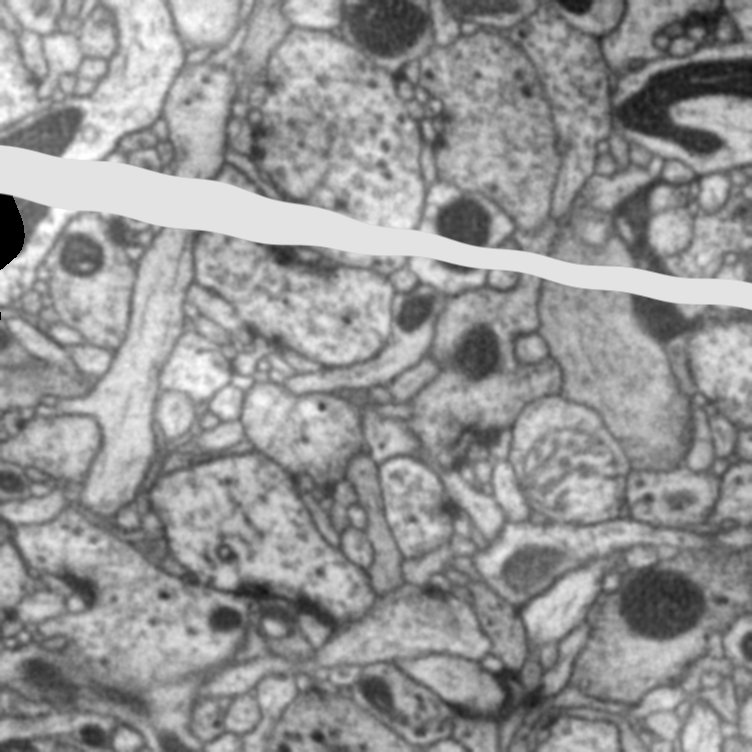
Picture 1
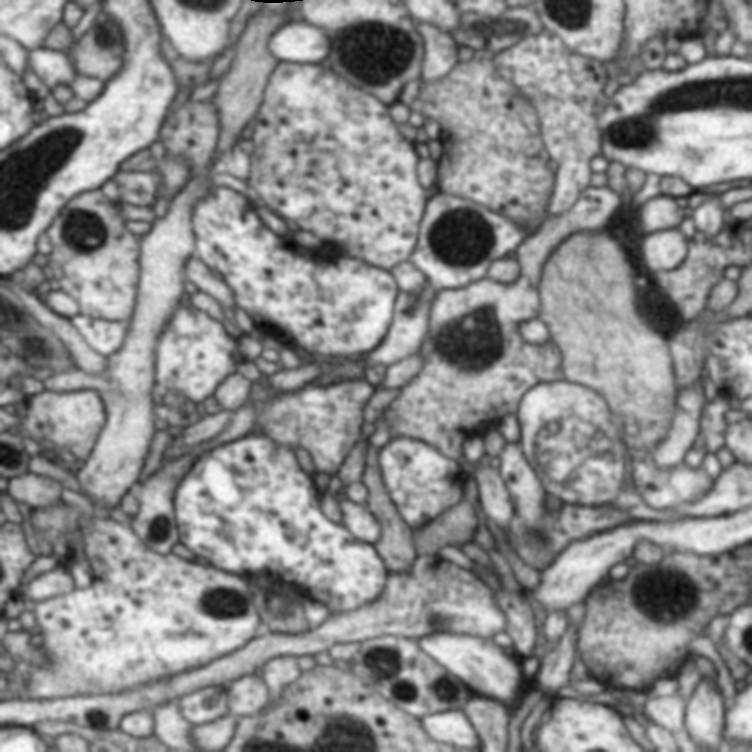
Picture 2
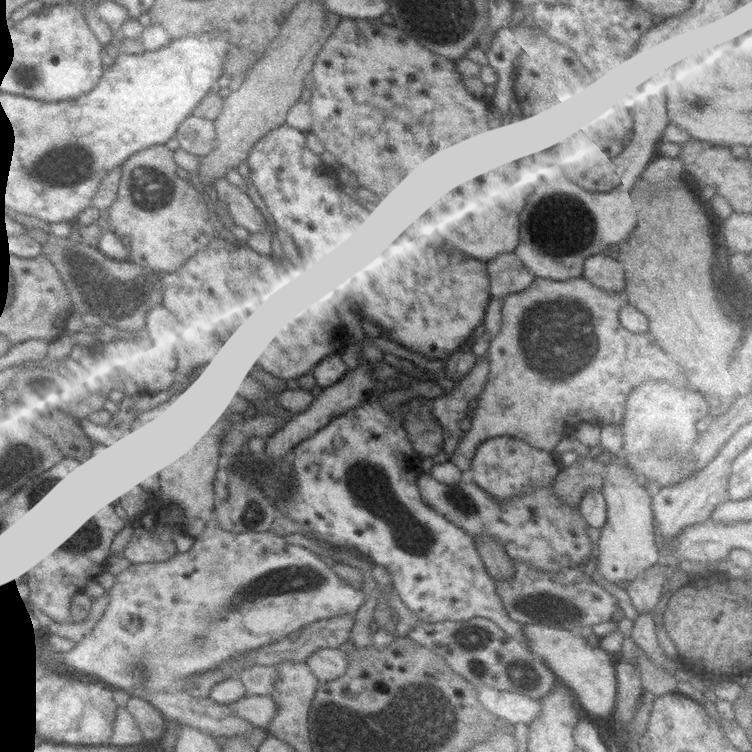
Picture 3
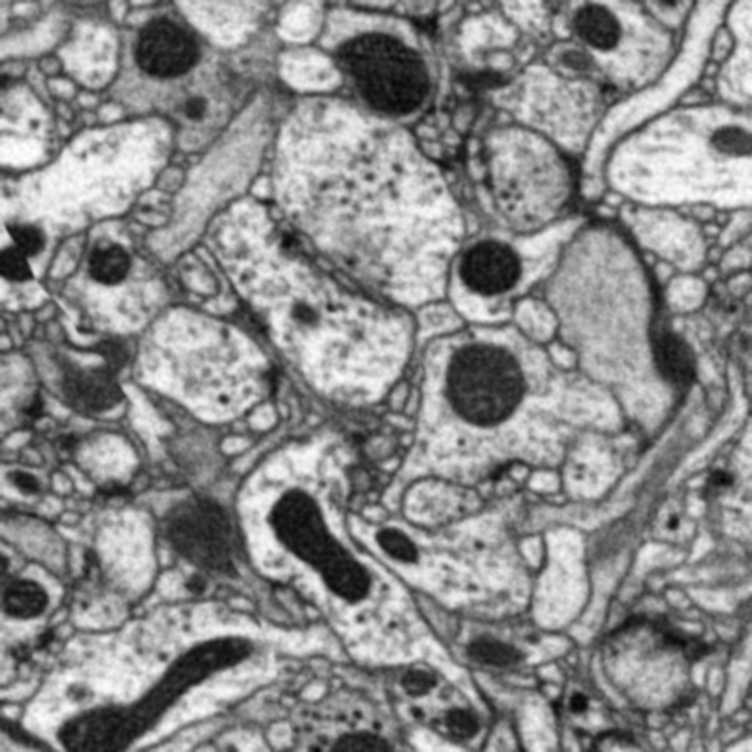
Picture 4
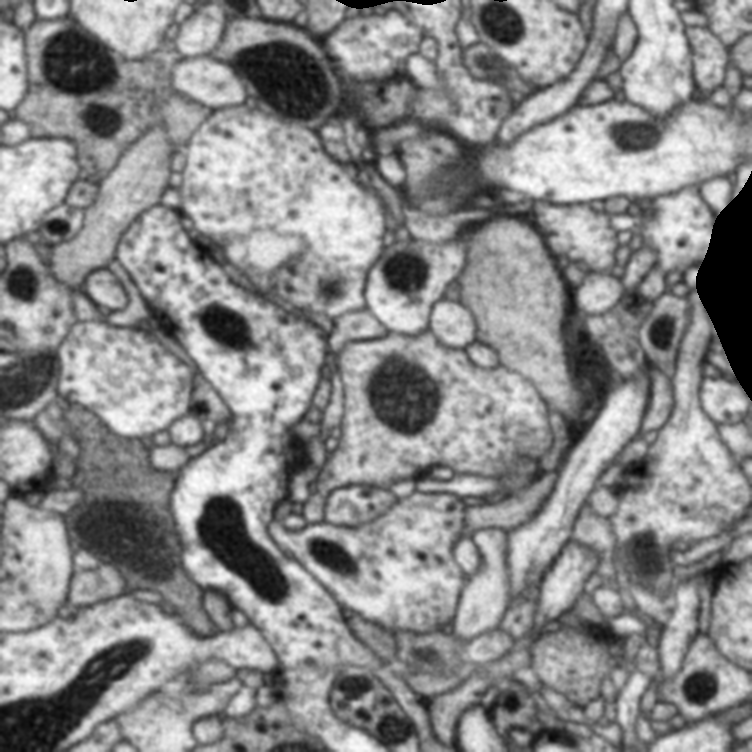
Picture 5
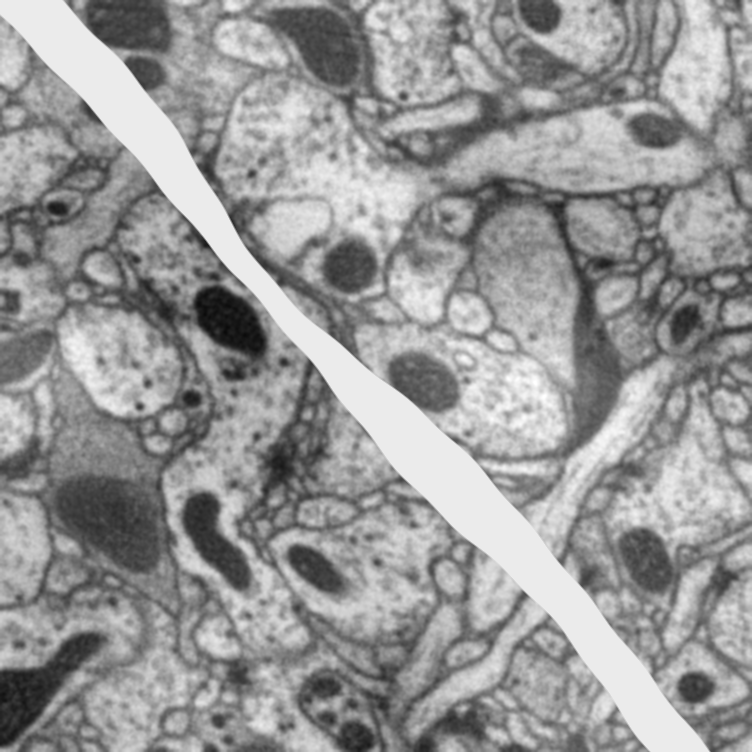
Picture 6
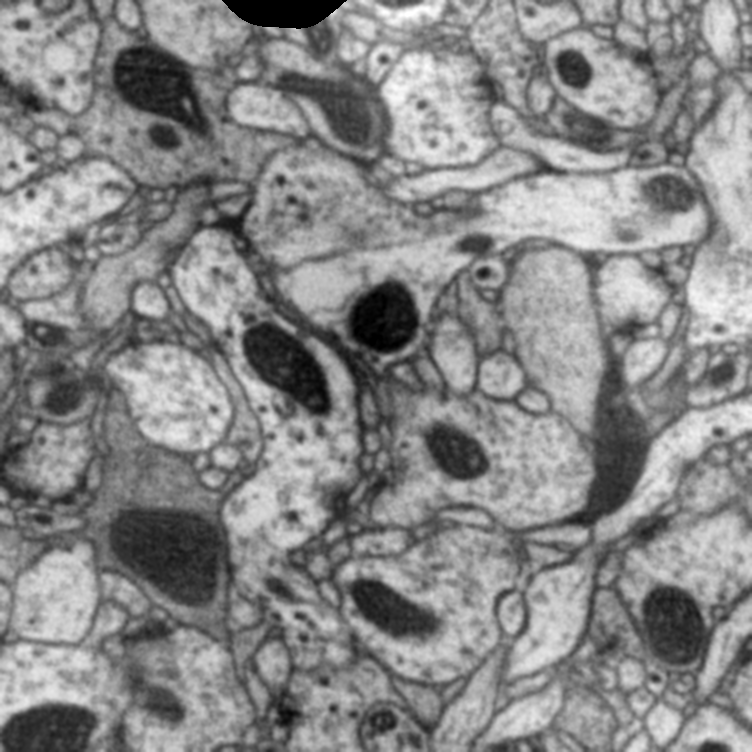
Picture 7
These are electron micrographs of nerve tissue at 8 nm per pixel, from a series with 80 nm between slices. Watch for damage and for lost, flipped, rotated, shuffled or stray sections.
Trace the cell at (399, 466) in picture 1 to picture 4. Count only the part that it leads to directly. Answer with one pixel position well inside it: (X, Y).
(428, 501)

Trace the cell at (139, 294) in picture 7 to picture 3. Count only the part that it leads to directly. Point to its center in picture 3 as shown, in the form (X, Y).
(242, 212)

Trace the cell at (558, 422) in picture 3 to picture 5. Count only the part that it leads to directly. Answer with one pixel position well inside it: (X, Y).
(398, 417)

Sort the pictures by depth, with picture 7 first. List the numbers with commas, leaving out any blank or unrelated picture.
7, 6, 5, 4, 3, 2, 1

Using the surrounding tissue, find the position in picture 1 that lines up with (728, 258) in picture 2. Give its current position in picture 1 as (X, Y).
(730, 245)

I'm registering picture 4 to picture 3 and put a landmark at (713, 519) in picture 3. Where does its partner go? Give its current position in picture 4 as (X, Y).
(647, 556)

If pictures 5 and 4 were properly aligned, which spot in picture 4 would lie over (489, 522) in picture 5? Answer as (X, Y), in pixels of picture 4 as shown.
(564, 523)

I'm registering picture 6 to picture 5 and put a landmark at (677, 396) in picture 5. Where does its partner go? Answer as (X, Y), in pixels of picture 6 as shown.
(685, 398)

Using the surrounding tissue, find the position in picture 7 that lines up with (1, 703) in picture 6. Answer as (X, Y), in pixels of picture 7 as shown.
(49, 738)

